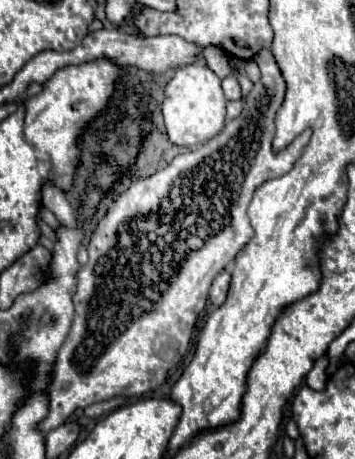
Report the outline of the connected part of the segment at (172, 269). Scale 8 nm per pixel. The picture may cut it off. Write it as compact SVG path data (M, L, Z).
M268 49L260 51L254 57L254 61L258 63L262 71L262 79L254 85L254 89L246 97L242 115L226 123L224 131L212 139L212 145L202 145L194 151L182 153L174 157L166 169L156 171L152 177L132 183L112 203L106 217L98 223L96 231L92 233L92 239L88 243L90 261L86 267L78 271L78 289L74 293L76 315L74 315L68 339L60 347L58 359L54 363L52 383L48 387L50 413L40 423L40 431L48 433L56 429L78 407L84 409L92 403L100 403L116 395L140 397L148 391L158 389L166 381L168 369L174 367L188 353L192 329L198 319L198 313L202 313L206 307L212 279L220 271L224 271L226 265L232 263L236 255L244 249L244 245L252 239L252 227L250 227L246 209L248 209L248 203L252 201L254 189L268 179L288 173L294 161L302 155L302 149L308 143L310 133L312 133L308 129L298 139L294 139L294 143L288 145L284 151L280 153L272 151L270 143L274 137L274 115L284 101L286 83Z

